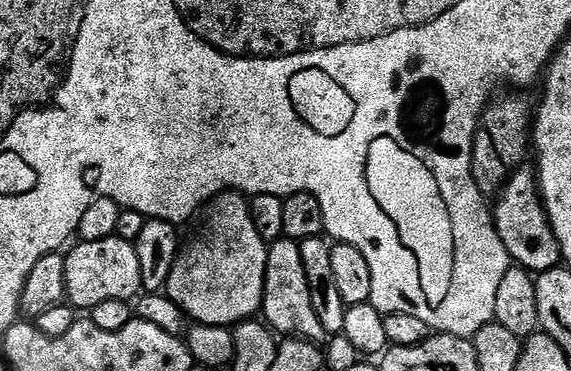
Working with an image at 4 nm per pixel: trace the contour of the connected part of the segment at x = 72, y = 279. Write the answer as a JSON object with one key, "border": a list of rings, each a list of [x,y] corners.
{"border":[[[114,237],[90,243],[78,242],[76,246],[70,246],[65,255],[65,297],[74,308],[91,309],[103,301],[133,301],[142,294],[139,253],[132,242]]]}

